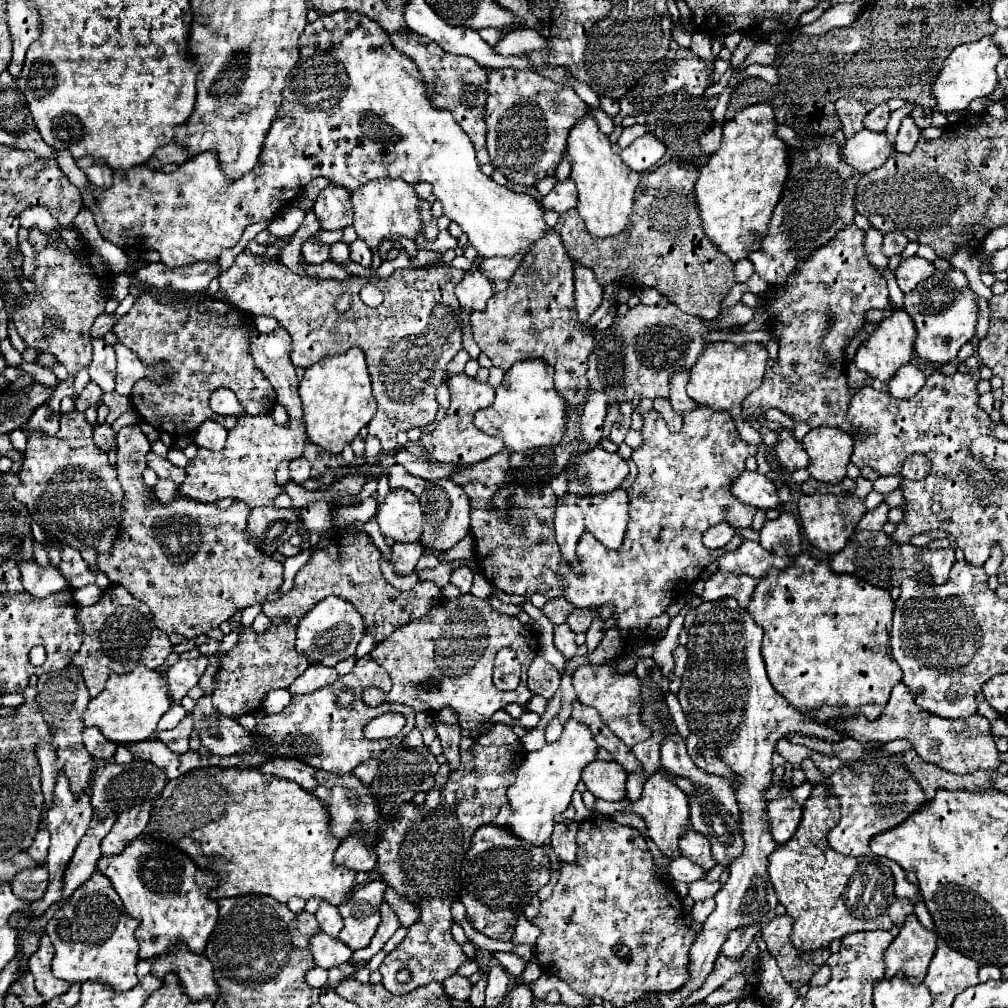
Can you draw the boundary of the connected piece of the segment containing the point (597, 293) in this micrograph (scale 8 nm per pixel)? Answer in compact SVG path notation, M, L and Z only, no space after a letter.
M575 265L575 305L577 305L577 321L585 323L591 313L601 303L603 289L595 281L591 269Z

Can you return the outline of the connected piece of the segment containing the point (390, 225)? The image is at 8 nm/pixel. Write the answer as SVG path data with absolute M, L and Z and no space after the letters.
M373 179L361 185L361 189L351 193L351 205L353 205L353 227L369 247L377 247L385 237L399 235L415 241L423 233L423 219L419 209L419 197L415 191L415 185L403 181L403 179Z

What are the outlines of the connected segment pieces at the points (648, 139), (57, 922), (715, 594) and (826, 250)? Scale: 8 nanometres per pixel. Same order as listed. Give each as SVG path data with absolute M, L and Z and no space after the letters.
M643 135L621 151L623 163L637 173L643 173L655 167L663 155L665 155L665 145L653 135Z
M95 871L47 923L45 935L55 947L53 975L69 983L107 983L113 991L127 991L135 987L139 945L133 937L133 931L137 925L139 921L125 913L123 901L115 893L109 877L103 877L103 873Z
M717 571L705 581L703 601L717 601L721 597L735 597L739 601L739 607L747 609L751 595L755 591L755 585L757 585L755 577Z
M855 223L847 225L847 229L839 231L835 239L831 239L829 245L823 245L823 249L815 251L799 269L787 279L785 285L775 287L775 301L767 307L769 321L773 325L775 335L779 337L779 359L763 377L761 389L747 395L743 401L743 415L755 415L759 411L767 411L767 407L777 407L785 415L789 415L795 421L805 421L809 427L819 425L831 425L839 427L843 431L849 431L851 425L847 425L847 405L853 397L847 385L847 373L845 363L839 363L843 359L843 349L847 343L857 335L857 331L863 325L863 313L869 309L885 309L889 305L889 291L887 281L879 275L879 271L869 263L863 247L865 231L861 231Z

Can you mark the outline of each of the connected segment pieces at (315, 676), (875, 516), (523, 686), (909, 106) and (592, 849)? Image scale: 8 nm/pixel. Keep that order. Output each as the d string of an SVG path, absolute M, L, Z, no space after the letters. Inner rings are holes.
M309 665L309 669L299 675L291 685L289 685L289 691L293 695L297 693L311 693L313 689L321 689L321 687L327 687L331 683L335 683L337 679L337 671L335 667L325 667L325 665Z
M881 503L879 507L867 511L867 513L863 515L863 519L857 523L855 531L865 531L865 529L867 529L867 531L881 531L881 527L883 527L885 521L887 521L887 511L889 511L889 507L887 507L885 503Z
M461 595L453 601L435 603L427 615L395 629L389 639L375 645L371 659L393 677L393 689L388 693L369 687L361 694L361 699L373 705L397 701L413 707L415 711L425 711L431 715L451 707L457 713L459 725L469 731L477 723L487 721L507 703L525 705L533 697L527 687L527 669L537 657L538 650L538 635L530 626L528 629L519 623L517 617L493 611L485 599ZM501 647L511 647L519 655L522 665L521 682L514 691L499 691L491 679L493 657ZM429 679L433 679L437 685L433 689L423 689L423 683Z
M907 102L903 107L892 112L887 125L887 133L891 137L891 143L895 143L895 133L900 127L902 118L907 115L913 108L915 104Z
M591 813L585 821L581 821L581 829L577 833L577 841L579 841L579 865L561 863L561 877L559 877L557 885L553 887L553 893L549 895L549 899L545 899L541 903L537 919L533 921L541 929L541 937L537 939L537 945L535 945L533 953L535 953L543 973L557 975L573 991L577 991L583 997L589 997L589 999L591 997L601 997L603 1001L609 1001L615 1007L623 1007L623 1005L639 999L643 993L669 993L669 991L679 989L679 985L683 985L683 981L687 981L687 953L689 953L691 941L695 939L695 931L685 925L683 905L681 905L681 899L675 895L671 879L655 881L655 877L651 877L651 873L647 873L647 869L651 869L653 855L649 853L645 837L637 829L627 827L627 825L619 825L611 817L605 817L601 813Z

